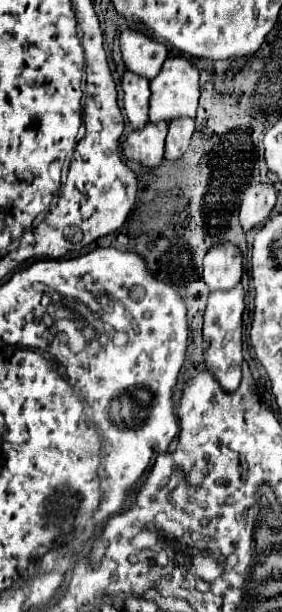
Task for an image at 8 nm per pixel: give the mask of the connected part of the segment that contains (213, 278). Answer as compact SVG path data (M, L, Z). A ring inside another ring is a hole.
M222 242L214 246L204 256L204 272L202 278L206 286L214 290L232 290L240 284L242 278L242 254L240 250L230 244Z

